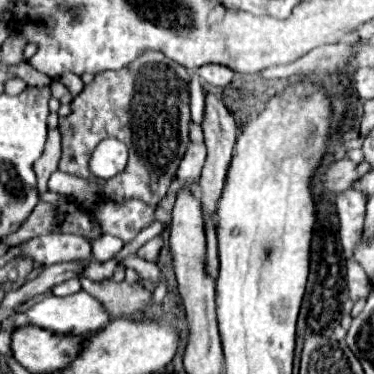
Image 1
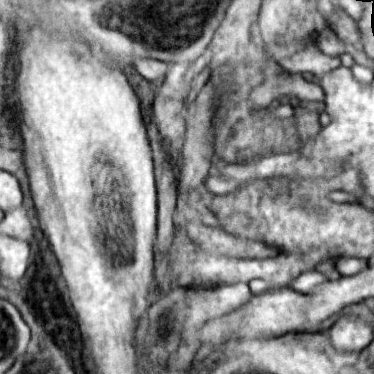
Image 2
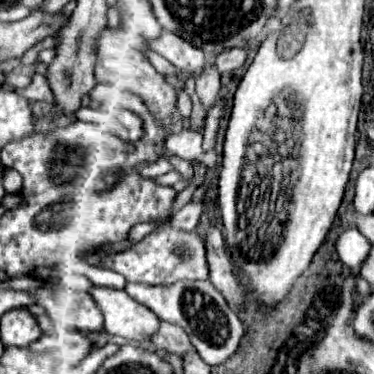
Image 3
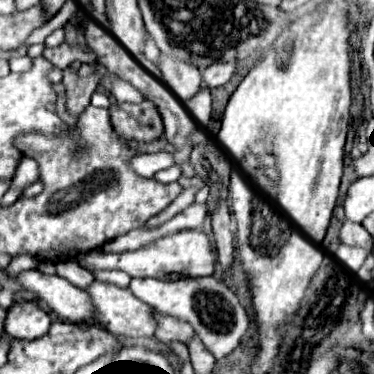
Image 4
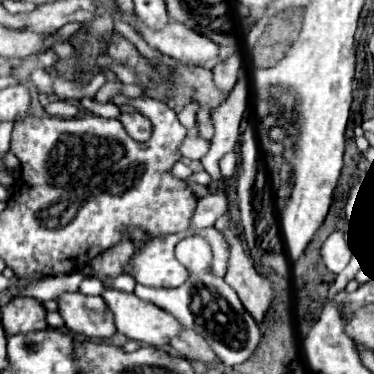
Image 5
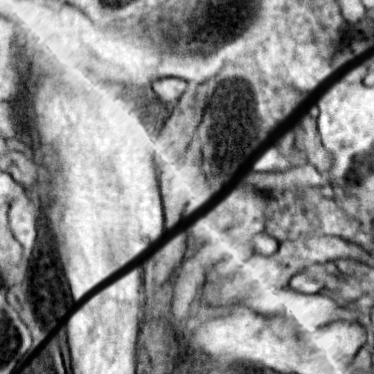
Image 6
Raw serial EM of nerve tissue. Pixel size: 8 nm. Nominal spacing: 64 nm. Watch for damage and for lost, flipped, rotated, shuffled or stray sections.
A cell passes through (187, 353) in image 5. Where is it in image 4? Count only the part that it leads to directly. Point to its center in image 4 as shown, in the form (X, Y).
(169, 331)

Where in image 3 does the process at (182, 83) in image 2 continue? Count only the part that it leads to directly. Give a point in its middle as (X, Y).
(190, 60)

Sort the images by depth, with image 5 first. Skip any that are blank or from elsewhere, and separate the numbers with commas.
5, 3, 4, 2, 6, 1

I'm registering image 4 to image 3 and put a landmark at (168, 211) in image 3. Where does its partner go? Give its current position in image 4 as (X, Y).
(177, 206)

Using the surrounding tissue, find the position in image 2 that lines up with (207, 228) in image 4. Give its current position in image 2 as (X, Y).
(178, 240)

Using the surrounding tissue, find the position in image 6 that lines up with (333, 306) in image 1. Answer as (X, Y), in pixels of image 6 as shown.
(42, 308)

